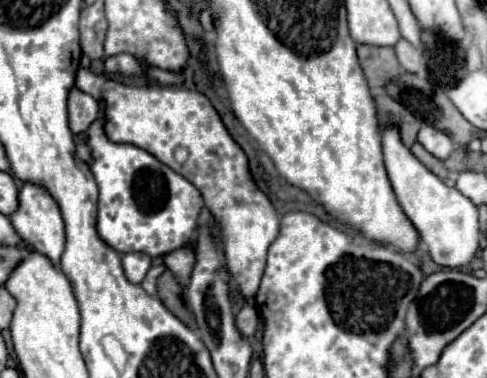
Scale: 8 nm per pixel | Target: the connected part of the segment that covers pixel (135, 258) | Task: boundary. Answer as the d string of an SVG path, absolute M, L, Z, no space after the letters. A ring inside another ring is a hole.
M130 252L130 254L122 256L122 266L124 266L126 278L132 284L140 284L152 266L152 258L142 252Z

